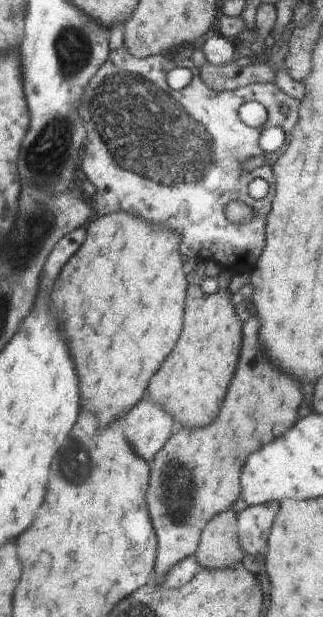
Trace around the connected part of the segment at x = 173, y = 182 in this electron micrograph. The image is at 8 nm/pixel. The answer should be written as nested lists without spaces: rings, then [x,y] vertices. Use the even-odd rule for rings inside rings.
[[[122,45],[122,47],[117,51],[109,52],[106,63],[100,67],[100,69],[94,74],[94,77],[92,77],[88,82],[88,85],[83,88],[85,92],[83,93],[83,98],[79,104],[78,110],[80,117],[82,117],[82,121],[84,121],[84,127],[86,127],[86,145],[83,145],[83,147],[86,147],[86,149],[84,149],[84,151],[86,151],[86,153],[84,153],[86,159],[84,159],[84,163],[82,163],[82,169],[86,173],[88,181],[93,183],[96,188],[95,194],[89,197],[92,210],[95,210],[98,216],[105,216],[112,212],[126,212],[127,214],[135,215],[144,221],[156,223],[156,225],[160,225],[160,227],[168,227],[168,229],[172,229],[172,232],[178,233],[181,237],[180,253],[181,255],[184,255],[184,258],[188,257],[188,259],[192,259],[192,257],[194,257],[194,259],[200,259],[200,257],[202,257],[202,259],[206,259],[206,257],[208,257],[208,259],[214,259],[214,261],[220,265],[224,271],[229,271],[232,275],[238,273],[250,275],[252,270],[255,268],[256,262],[258,261],[265,244],[265,219],[270,211],[271,203],[275,194],[273,163],[278,159],[279,154],[284,148],[286,148],[286,144],[290,141],[292,128],[299,118],[299,105],[301,104],[301,101],[286,95],[275,83],[272,82],[267,84],[250,84],[242,86],[241,88],[236,88],[235,90],[216,91],[210,86],[207,86],[201,80],[199,69],[194,65],[194,63],[192,63],[191,59],[174,61],[169,59],[166,53],[156,54],[155,56],[147,58],[137,58],[134,57],[124,47],[124,45]],[[175,67],[187,67],[193,75],[190,84],[181,90],[173,90],[166,82],[166,74]],[[247,101],[257,101],[268,108],[268,117],[264,125],[253,128],[242,123],[239,116],[239,109],[240,106]],[[283,105],[286,105],[286,114],[282,114],[282,111],[280,111],[280,107]],[[269,127],[280,127],[280,129],[283,129],[285,133],[284,146],[273,152],[265,152],[258,145],[261,131]],[[252,157],[266,157],[266,164],[260,165],[260,167],[256,167],[255,169],[252,169],[252,171],[244,171],[244,169],[242,169],[242,163],[244,163],[246,159],[252,159]],[[256,177],[265,179],[269,185],[267,195],[261,200],[255,200],[250,196],[250,194],[248,194],[248,184],[253,179],[256,179]],[[230,201],[242,201],[242,203],[246,203],[248,207],[254,209],[256,212],[256,218],[246,224],[230,222],[224,215],[224,209]]]

